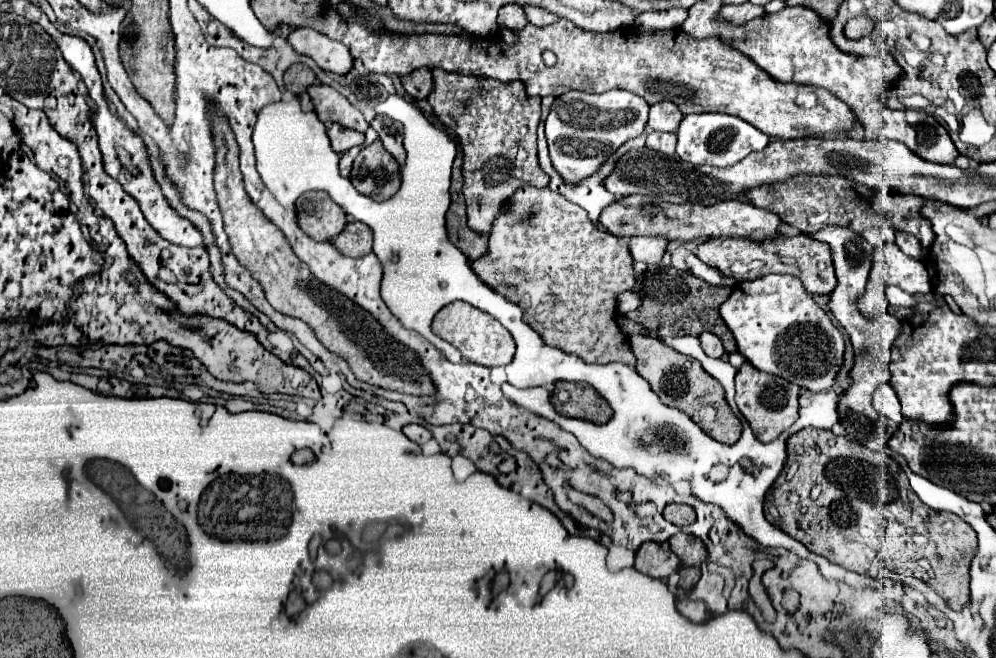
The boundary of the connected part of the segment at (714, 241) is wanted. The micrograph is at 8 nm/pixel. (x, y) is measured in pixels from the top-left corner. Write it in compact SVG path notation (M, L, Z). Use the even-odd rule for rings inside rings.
M806 234L798 236L776 236L762 242L748 238L710 238L696 246L694 252L704 264L722 272L722 276L734 278L736 282L756 280L766 274L790 274L802 280L808 294L830 294L836 288L834 266L828 244L810 240Z

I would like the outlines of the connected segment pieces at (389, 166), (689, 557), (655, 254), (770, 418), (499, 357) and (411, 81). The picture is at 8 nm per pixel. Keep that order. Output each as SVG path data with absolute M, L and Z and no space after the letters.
M380 140L360 150L350 172L350 182L360 194L374 200L386 200L396 194L400 188L400 170Z
M676 534L668 540L670 544L670 550L680 558L682 566L700 566L708 552L706 552L706 546L702 544L700 538L696 536L690 536L690 534Z
M636 236L630 238L630 252L636 262L650 262L658 266L666 254L668 238L664 236Z
M744 362L736 374L736 406L740 414L750 422L754 436L760 442L772 442L798 420L798 386L778 376L760 372Z
M452 302L452 304L444 306L436 314L436 318L432 322L432 330L440 338L454 344L462 352L464 360L478 362L482 366L490 366L490 368L492 366L506 366L512 362L514 352L516 352L512 334L498 320L494 320L490 314L484 314L482 310L478 310L466 302Z
M420 68L418 72L412 72L410 76L404 76L400 82L402 82L406 94L410 94L416 100L424 100L432 92L432 86L434 86L432 74L430 74L428 68Z

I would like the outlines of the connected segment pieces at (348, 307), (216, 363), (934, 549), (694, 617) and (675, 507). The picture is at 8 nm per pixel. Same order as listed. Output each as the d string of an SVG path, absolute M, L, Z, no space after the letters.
M210 108L208 116L216 146L214 190L224 218L224 230L232 246L232 254L262 286L266 300L272 304L272 308L286 316L306 322L314 330L316 338L322 342L324 348L328 348L336 356L342 356L350 364L358 380L380 386L384 390L396 390L402 394L432 396L436 392L436 386L428 370L422 366L420 356L412 348L388 336L370 312L354 304L344 294L316 280L310 268L298 260L282 230L274 226L246 194L242 184L242 172L238 168L238 144L234 140L228 122L214 108Z
M210 316L194 318L194 324L170 324L170 334L168 334L168 344L188 348L194 352L194 356L206 366L206 370L224 382L254 382L260 392L272 394L290 394L290 396L302 396L302 398L312 398L320 400L320 388L316 380L304 372L302 368L296 368L292 364L284 364L278 356L266 352L254 336L248 332L240 332L232 324L226 324L224 320L210 320Z
M804 428L804 430L796 432L796 434L790 436L790 440L788 440L788 460L786 460L780 476L776 478L776 482L772 484L772 488L770 488L768 494L766 494L764 514L766 514L766 518L768 518L770 524L778 526L780 530L784 530L786 534L790 534L792 538L800 540L810 552L816 552L816 554L828 558L830 562L834 562L834 564L838 564L838 566L844 566L846 570L852 570L852 572L858 572L858 574L868 574L868 572L872 574L872 564L876 562L876 566L878 566L878 562L880 562L884 568L892 570L892 572L898 572L898 574L904 574L904 576L914 576L914 578L924 580L930 588L934 588L934 590L946 600L946 604L948 604L952 610L962 610L962 608L968 604L968 600L970 600L970 574L968 574L968 572L970 572L970 562L972 562L972 558L974 558L974 554L976 554L976 548L978 548L976 532L972 530L972 526L970 526L968 522L964 522L960 516L956 516L956 514L952 514L952 512L942 514L942 516L934 516L934 514L930 512L930 508L926 508L926 504L922 504L922 502L918 500L918 496L916 496L914 490L910 488L908 478L906 478L904 470L898 466L898 462L894 462L894 460L892 460L888 454L884 454L884 452L872 452L872 450L868 450L866 446L862 446L862 444L858 444L858 442L852 442L852 440L848 440L848 438L844 438L844 436L832 434L830 430Z
M680 598L678 600L678 612L682 616L686 616L688 620L700 624L700 622L706 622L708 616L706 616L706 604L702 600L690 600L690 598Z
M668 504L664 508L664 518L672 524L692 524L696 520L696 512L692 506L682 504Z

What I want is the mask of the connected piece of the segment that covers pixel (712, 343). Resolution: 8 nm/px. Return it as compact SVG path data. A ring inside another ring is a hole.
M702 332L700 336L700 344L702 344L702 350L710 356L710 358L722 358L726 352L722 348L722 342L718 340L716 334L710 334L710 332Z

